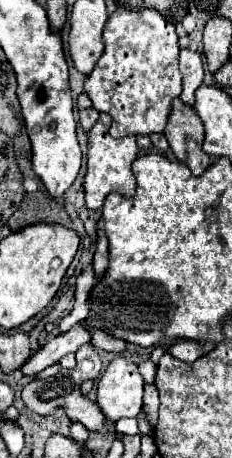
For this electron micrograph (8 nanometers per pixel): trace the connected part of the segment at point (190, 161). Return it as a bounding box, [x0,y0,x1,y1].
[164,98,212,176]

